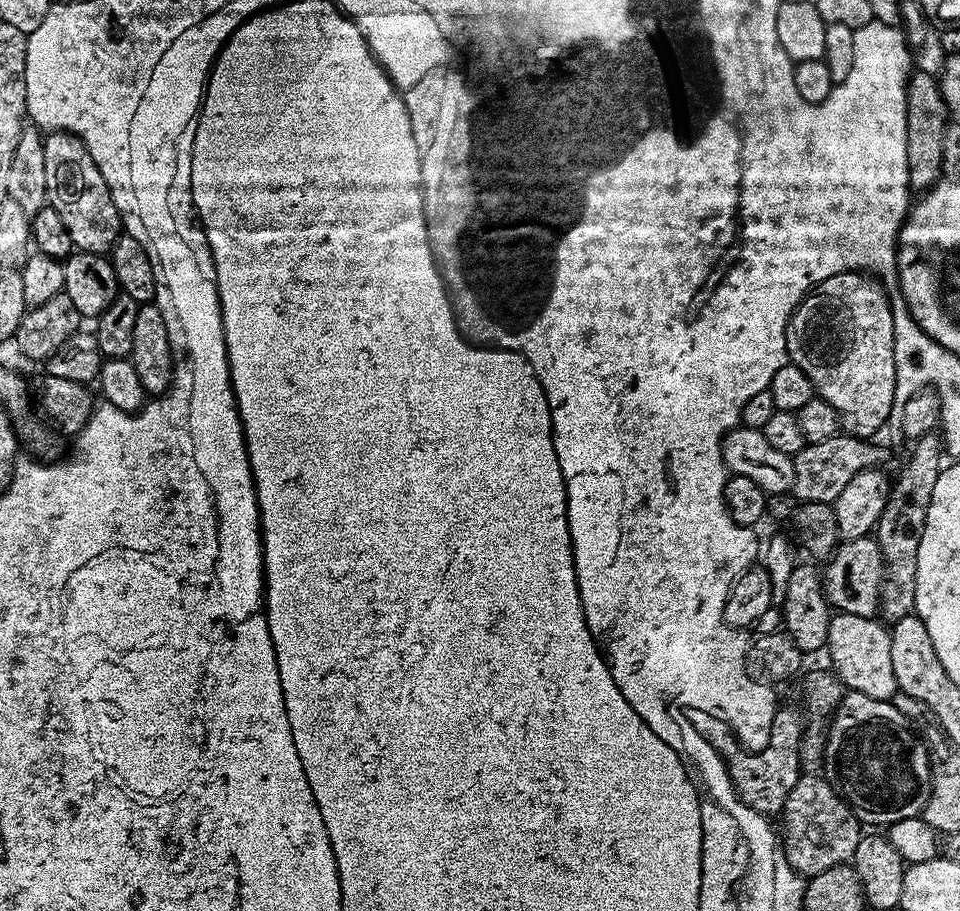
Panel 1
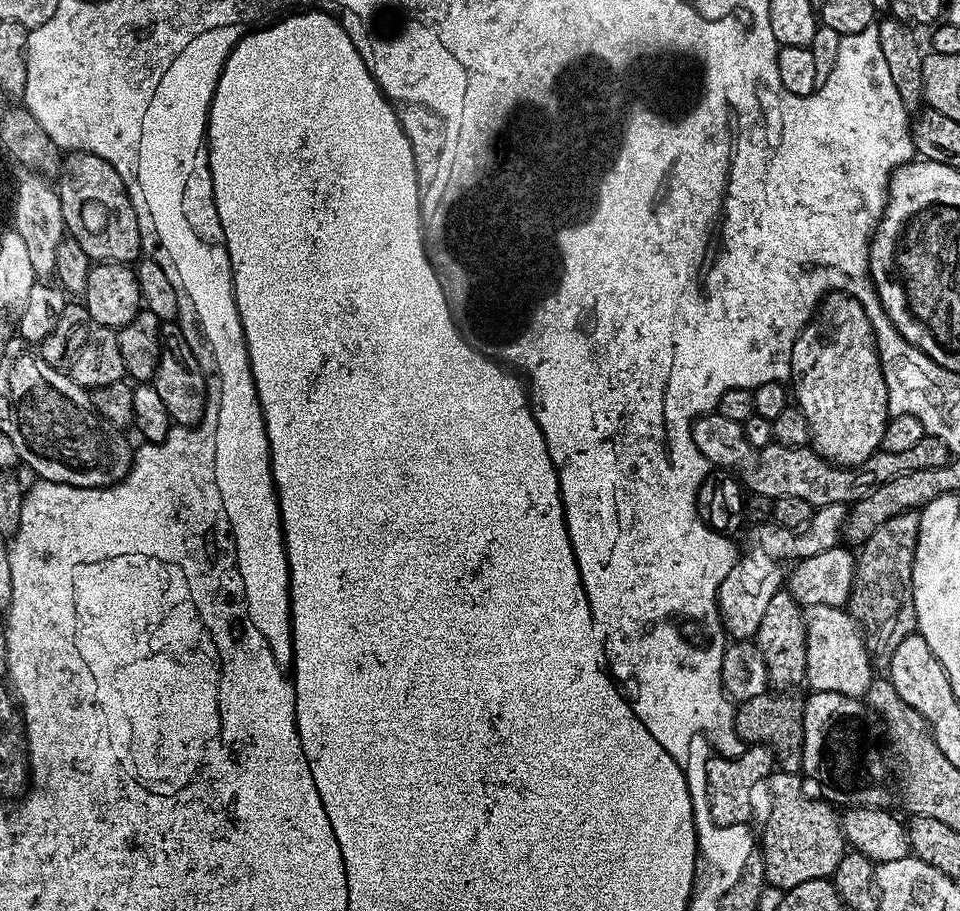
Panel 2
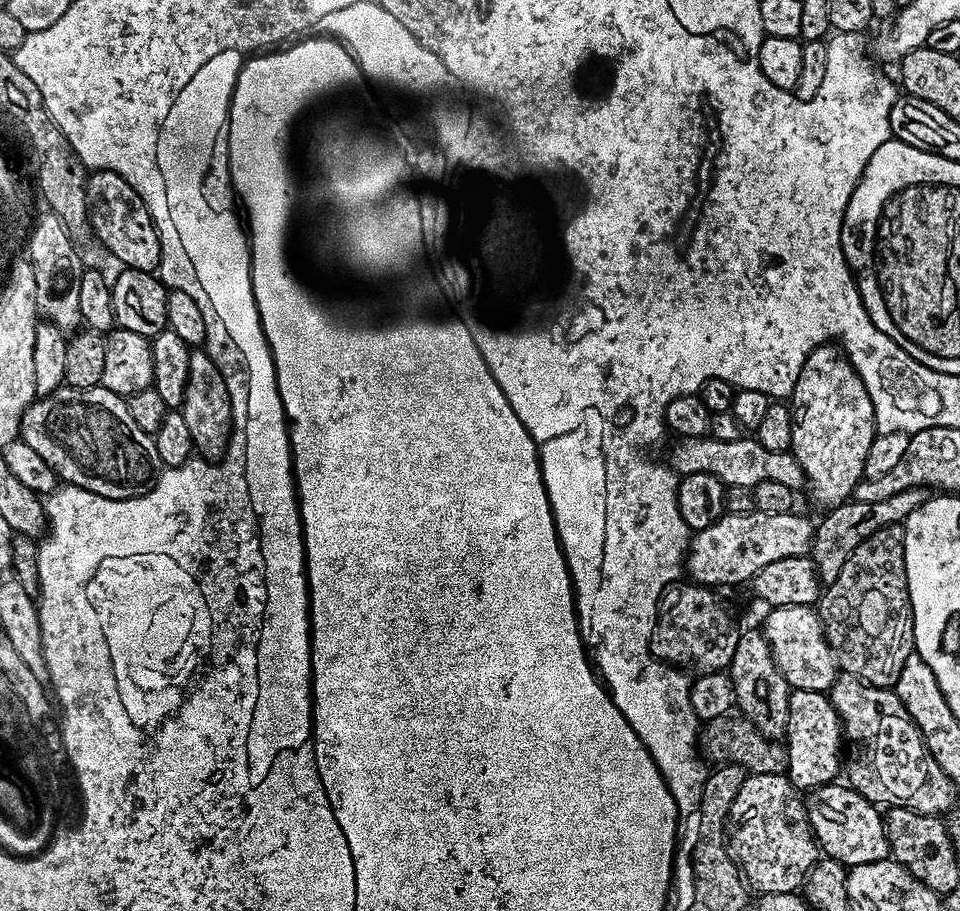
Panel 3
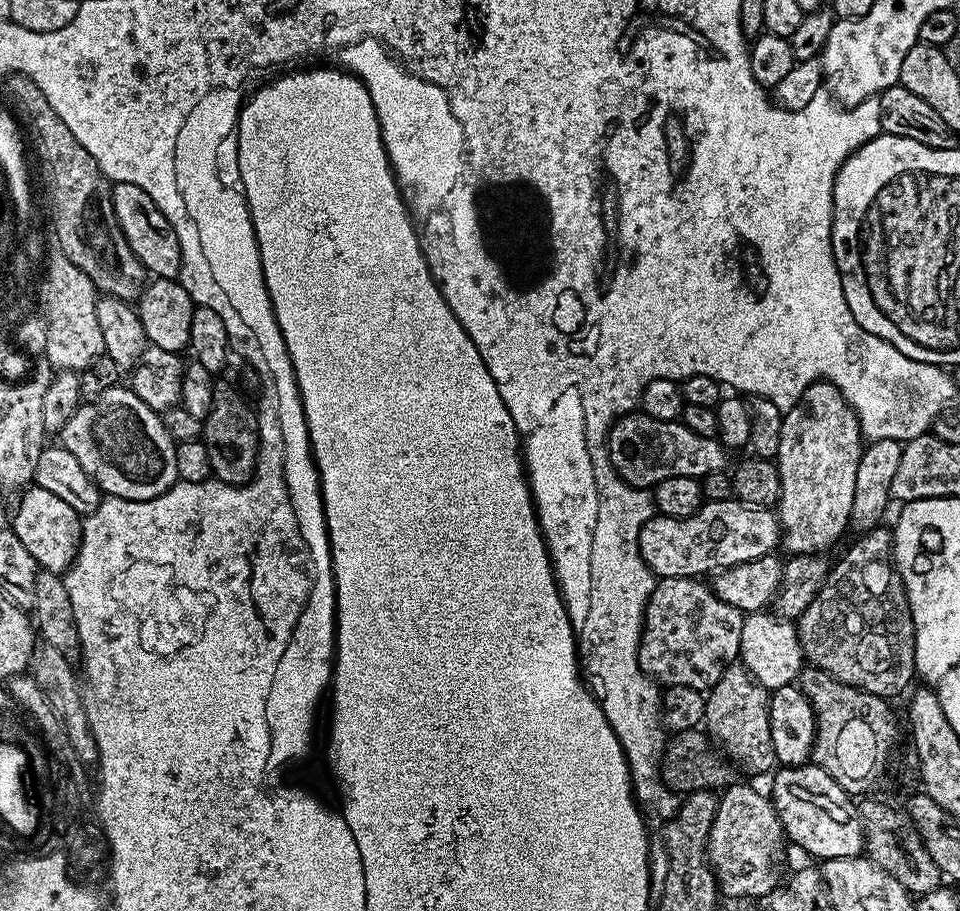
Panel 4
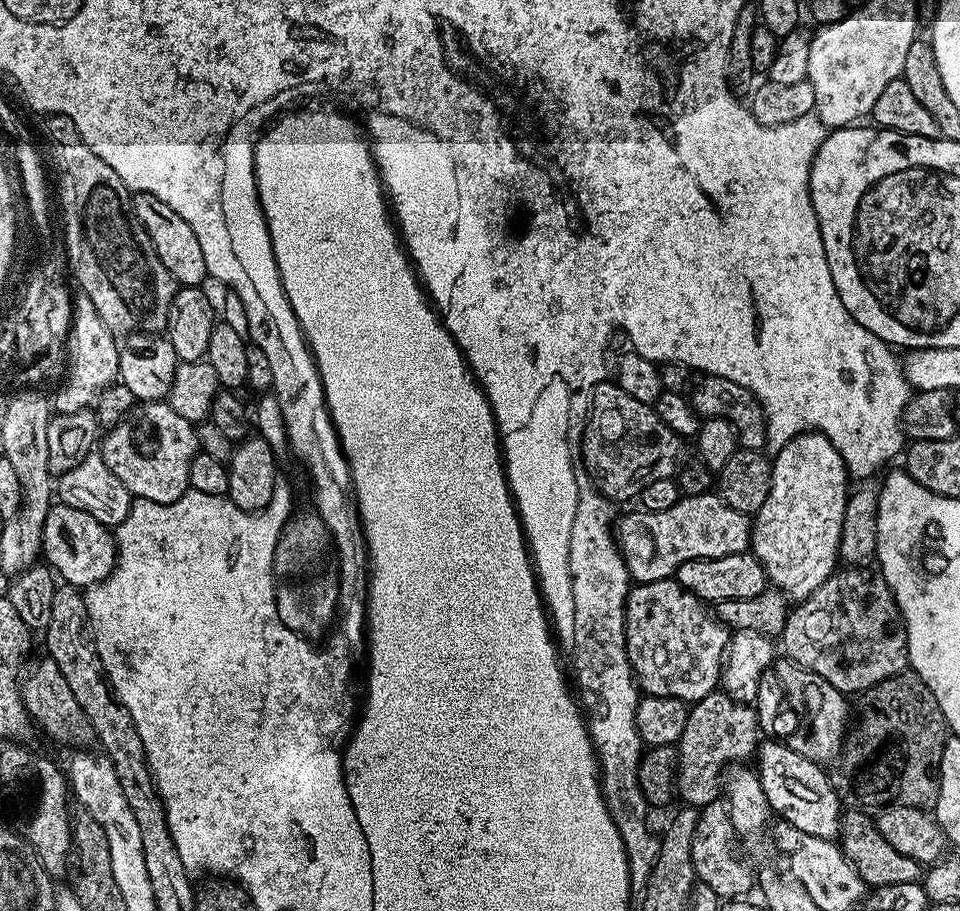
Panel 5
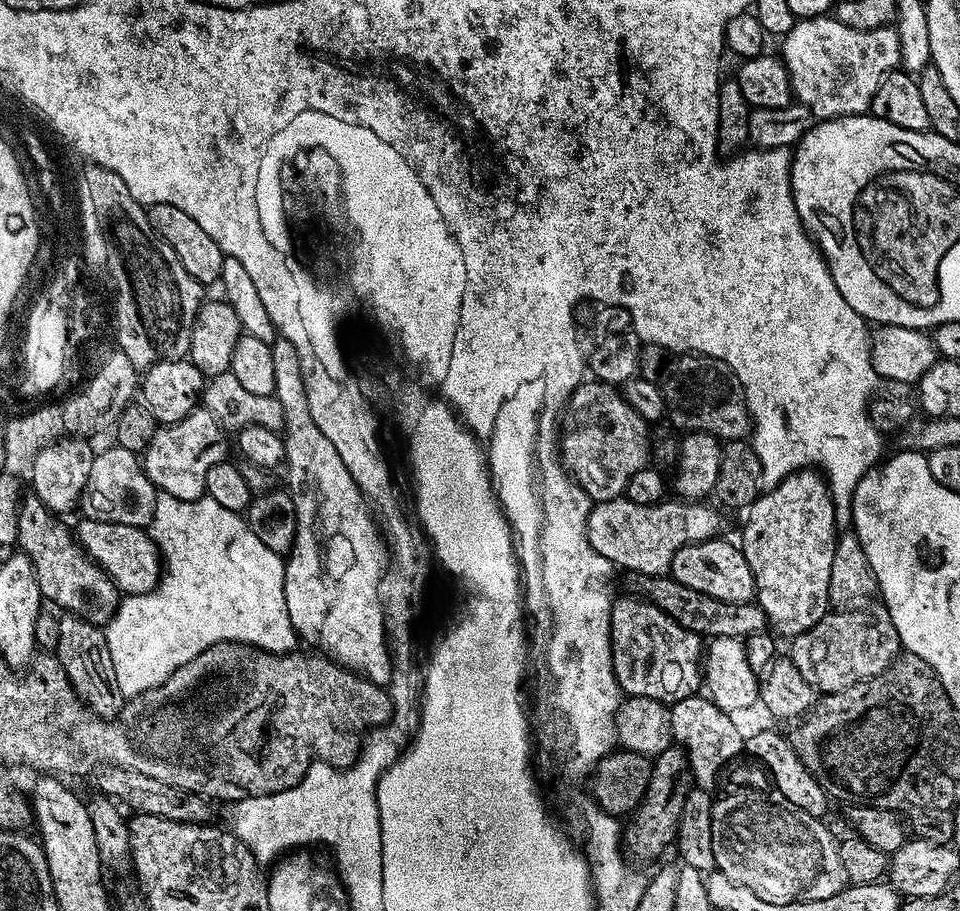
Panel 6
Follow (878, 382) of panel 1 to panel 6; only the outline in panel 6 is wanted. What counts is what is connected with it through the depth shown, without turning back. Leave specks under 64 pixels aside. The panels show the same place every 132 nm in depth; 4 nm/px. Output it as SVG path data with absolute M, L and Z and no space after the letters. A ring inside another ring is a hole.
M803 468L801 472L790 474L783 482L777 484L776 487L767 489L763 494L757 496L751 508L747 509L746 516L748 516L748 521L744 524L744 537L738 540L738 544L743 551L746 562L750 566L750 574L754 574L754 582L756 583L756 591L758 593L758 603L766 614L768 628L776 634L781 632L785 638L791 638L798 634L802 634L806 630L810 630L810 626L814 626L830 610L828 602L830 566L834 566L834 546L836 545L836 538L838 535L836 515L834 514L834 502L832 501L831 491L823 475L821 475L819 471L811 468Z

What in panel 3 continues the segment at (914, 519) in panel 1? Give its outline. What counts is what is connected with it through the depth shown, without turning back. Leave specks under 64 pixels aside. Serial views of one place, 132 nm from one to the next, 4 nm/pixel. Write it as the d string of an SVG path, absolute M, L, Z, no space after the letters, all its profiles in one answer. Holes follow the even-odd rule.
M891 524L866 538L842 566L842 574L823 589L818 611L839 667L867 684L895 689L906 658L914 654L914 618L908 601L904 526Z

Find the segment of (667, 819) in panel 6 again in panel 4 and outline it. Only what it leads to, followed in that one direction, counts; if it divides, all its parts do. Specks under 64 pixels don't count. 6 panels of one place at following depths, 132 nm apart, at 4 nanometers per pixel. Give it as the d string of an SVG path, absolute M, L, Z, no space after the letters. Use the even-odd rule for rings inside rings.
M739 662L725 670L722 678L718 678L706 696L703 723L709 737L723 749L729 761L735 762L741 769L744 767L748 772L771 773L777 767L770 738L769 699L769 689L763 688Z

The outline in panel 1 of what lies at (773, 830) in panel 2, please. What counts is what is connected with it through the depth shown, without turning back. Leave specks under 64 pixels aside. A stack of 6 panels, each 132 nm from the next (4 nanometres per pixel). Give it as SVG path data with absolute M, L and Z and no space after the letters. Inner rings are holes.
M820 774L801 775L794 790L790 790L785 798L783 818L782 847L785 858L805 878L822 874L839 864L848 864L862 835L862 824L857 813Z

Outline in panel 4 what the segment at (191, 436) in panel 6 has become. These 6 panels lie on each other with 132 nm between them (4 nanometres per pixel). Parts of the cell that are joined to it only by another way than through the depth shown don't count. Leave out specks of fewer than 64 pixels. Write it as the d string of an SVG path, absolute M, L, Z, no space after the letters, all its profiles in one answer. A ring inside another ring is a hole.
M117 386L106 390L106 394L102 394L95 402L81 403L80 407L72 413L72 416L63 428L58 433L59 443L66 449L74 454L74 458L78 458L78 466L82 466L82 470L86 470L86 474L90 474L90 478L94 483L100 487L101 493L105 497L117 496L123 500L157 500L163 492L169 492L172 485L177 483L178 477L176 475L176 446L177 441L172 439L172 436L166 430L161 413L155 412L150 406L146 406L146 402L142 402L142 398L138 398L138 394L134 394L131 387Z

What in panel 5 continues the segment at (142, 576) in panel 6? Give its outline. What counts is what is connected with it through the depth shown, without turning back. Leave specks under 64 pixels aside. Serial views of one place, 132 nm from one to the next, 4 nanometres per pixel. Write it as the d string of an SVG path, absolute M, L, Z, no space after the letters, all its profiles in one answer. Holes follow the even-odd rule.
M53 503L42 530L43 559L63 583L87 590L107 580L116 568L116 538L109 525L98 522L86 510L74 510L69 504Z

